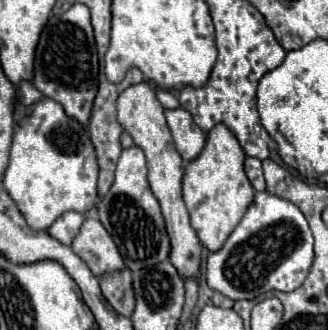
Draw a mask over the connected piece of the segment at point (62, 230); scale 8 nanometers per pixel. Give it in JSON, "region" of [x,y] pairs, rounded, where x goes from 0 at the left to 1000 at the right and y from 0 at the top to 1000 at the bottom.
{"region":[[[198,642],[186,648],[155,685],[149,685],[149,709],[162,721],[174,721],[186,739],[210,745],[216,739],[216,721],[229,721],[229,709],[241,703],[241,685],[253,679],[259,655],[247,642]]]}

